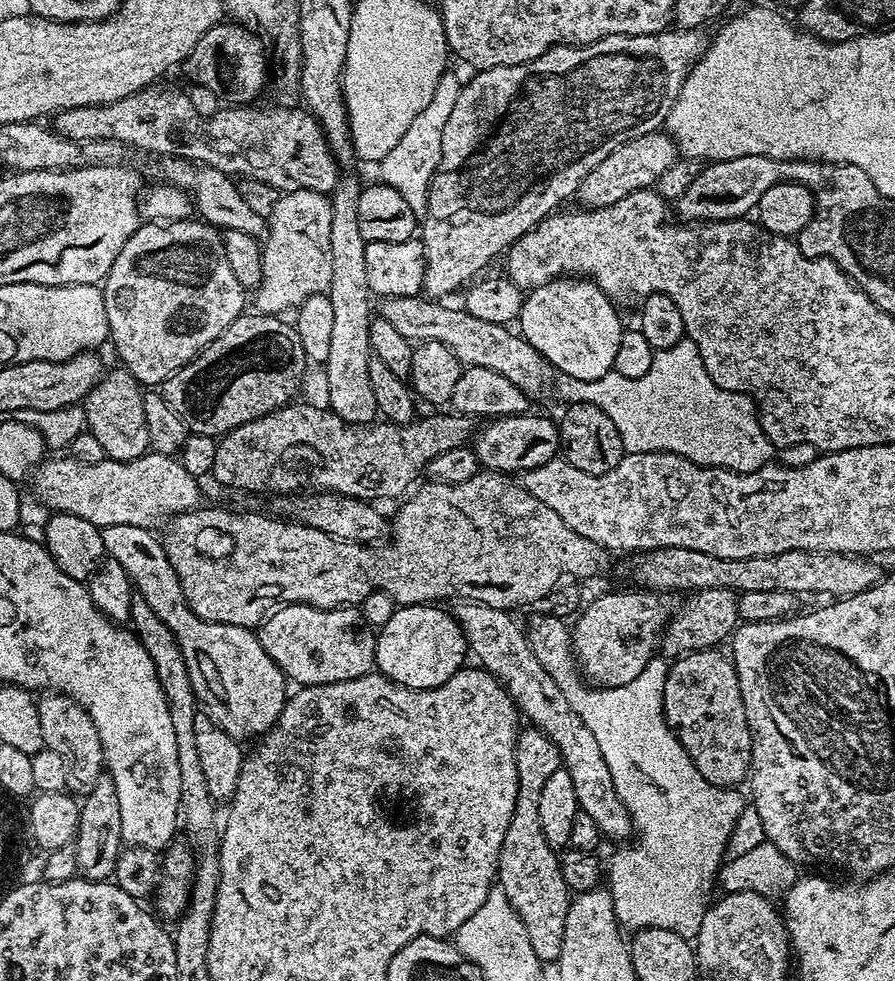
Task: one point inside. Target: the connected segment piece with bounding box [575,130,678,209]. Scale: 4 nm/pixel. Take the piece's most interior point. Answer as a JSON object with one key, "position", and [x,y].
{"position":[636,166]}

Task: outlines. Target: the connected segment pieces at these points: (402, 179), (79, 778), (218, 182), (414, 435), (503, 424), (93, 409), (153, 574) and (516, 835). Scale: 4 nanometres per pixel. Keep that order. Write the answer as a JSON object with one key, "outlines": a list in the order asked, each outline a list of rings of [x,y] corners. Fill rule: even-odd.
{"outlines":[[[[454,68],[445,69],[438,86],[435,87],[430,105],[426,106],[417,118],[414,118],[401,141],[378,162],[379,179],[402,194],[402,198],[409,203],[410,210],[418,220],[422,220],[428,212],[428,190],[441,160],[442,132],[447,119],[450,118],[451,111],[454,110],[461,87],[462,79],[460,80]]],[[[48,694],[43,698],[45,700],[41,699],[38,703],[38,722],[42,722],[44,746],[62,754],[68,767],[67,791],[77,798],[86,797],[90,790],[94,790],[94,786],[98,786],[105,771],[98,730],[86,710],[70,697]]],[[[165,156],[159,163],[159,179],[173,189],[181,188],[182,191],[189,192],[193,202],[196,203],[197,210],[200,211],[197,212],[199,219],[204,223],[224,232],[241,232],[257,238],[265,235],[265,217],[254,214],[254,210],[250,210],[250,206],[242,202],[242,194],[237,181],[228,173],[197,164],[194,160],[185,160],[182,156]]],[[[289,402],[219,437],[211,479],[216,479],[224,488],[241,488],[244,492],[264,492],[269,488],[272,492],[296,493],[301,491],[300,484],[308,480],[309,489],[312,490],[337,492],[339,496],[352,496],[355,500],[369,502],[392,500],[395,496],[403,497],[413,487],[412,480],[419,481],[428,463],[438,458],[438,454],[465,447],[478,428],[473,417],[459,414],[428,416],[425,420],[417,418],[411,424],[373,422],[367,426],[357,426],[338,418],[327,407],[315,408],[312,404],[296,403]]],[[[532,415],[502,416],[485,423],[488,425],[479,429],[474,440],[474,451],[480,459],[481,469],[505,474],[523,474],[531,468],[557,459],[560,452],[560,430],[557,421],[548,416]]],[[[116,366],[113,372],[105,371],[100,380],[84,397],[87,431],[98,438],[105,457],[118,462],[137,460],[149,451],[146,434],[146,410],[144,409],[145,389],[123,366]]],[[[106,526],[100,529],[104,551],[113,560],[117,560],[126,570],[128,579],[134,585],[139,599],[145,600],[162,618],[172,637],[178,642],[182,650],[182,658],[186,662],[186,670],[190,674],[193,693],[197,701],[202,705],[203,711],[211,720],[216,723],[221,730],[237,742],[244,742],[247,736],[263,737],[276,724],[277,718],[282,714],[284,701],[288,699],[289,689],[284,689],[286,677],[284,671],[280,669],[266,654],[266,650],[260,645],[260,637],[253,629],[242,626],[230,626],[229,624],[215,624],[206,622],[190,610],[190,606],[184,597],[184,591],[180,586],[180,580],[174,574],[174,568],[170,566],[168,555],[164,553],[164,545],[158,539],[151,536],[148,528],[138,526]]],[[[528,726],[516,737],[518,794],[510,826],[506,826],[506,838],[502,838],[498,886],[526,928],[526,938],[530,940],[530,946],[541,962],[556,962],[560,959],[570,903],[570,893],[560,869],[560,857],[546,842],[546,834],[542,834],[542,822],[538,822],[538,801],[542,790],[550,774],[560,767],[562,761],[558,746],[554,746],[554,742],[550,742],[544,732]]]]}

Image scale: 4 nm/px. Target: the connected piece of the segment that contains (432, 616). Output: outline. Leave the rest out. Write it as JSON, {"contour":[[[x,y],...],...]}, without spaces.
{"contour":[[[405,604],[393,611],[392,617],[379,629],[376,637],[376,663],[381,676],[390,678],[396,684],[407,688],[433,688],[442,686],[457,672],[465,667],[464,655],[469,655],[468,639],[465,638],[460,623],[451,611],[443,612],[443,607],[431,604]]]}

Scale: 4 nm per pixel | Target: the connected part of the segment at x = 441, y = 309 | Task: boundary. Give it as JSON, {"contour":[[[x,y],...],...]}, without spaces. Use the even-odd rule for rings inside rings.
{"contour":[[[423,295],[410,298],[383,297],[378,304],[378,315],[386,318],[402,338],[413,342],[433,340],[442,342],[458,357],[461,365],[470,368],[494,370],[494,374],[502,374],[502,378],[510,378],[518,390],[522,390],[529,401],[544,400],[553,395],[554,384],[549,374],[550,365],[530,342],[526,342],[519,331],[506,324],[482,322],[482,318],[474,318],[463,307],[447,308],[443,302],[433,302]]]}

